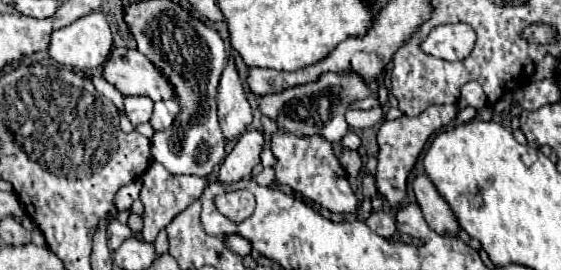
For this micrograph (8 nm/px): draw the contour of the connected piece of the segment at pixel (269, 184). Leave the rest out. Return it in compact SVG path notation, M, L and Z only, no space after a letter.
M264 167L259 176L253 176L253 182L257 182L259 186L264 186L265 188L273 188L277 184L277 176L275 176L273 168Z

